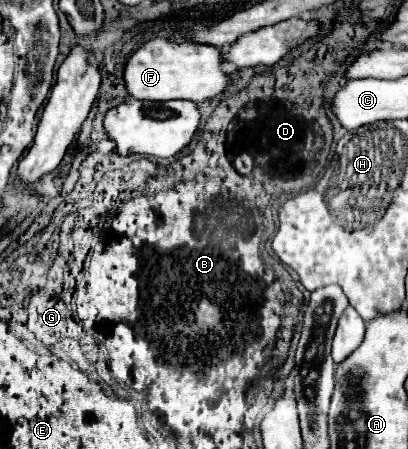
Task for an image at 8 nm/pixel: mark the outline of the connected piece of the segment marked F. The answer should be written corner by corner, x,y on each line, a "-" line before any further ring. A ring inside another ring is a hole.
154,38
134,50
124,66
124,88
134,100
192,100
204,102
226,90
228,66
222,64
220,50
206,44
170,44
164,38

